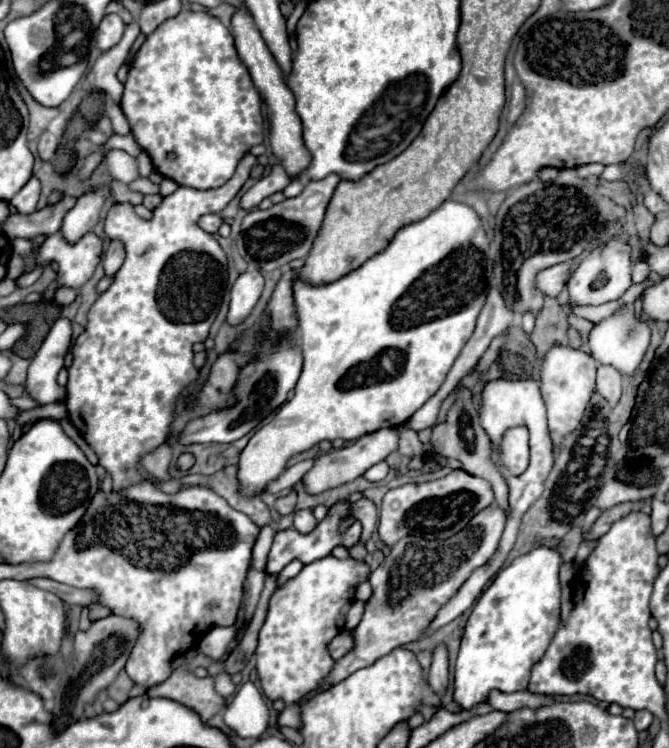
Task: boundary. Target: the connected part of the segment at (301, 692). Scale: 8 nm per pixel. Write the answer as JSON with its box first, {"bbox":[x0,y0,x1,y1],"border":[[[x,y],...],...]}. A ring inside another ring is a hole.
{"bbox":[256,556,370,704],"border":[[[326,556],[306,564],[298,576],[276,588],[256,648],[256,671],[266,698],[284,700],[286,704],[302,702],[318,688],[334,666],[326,644],[342,632],[356,586],[368,578],[368,572],[370,568],[364,562]]]}

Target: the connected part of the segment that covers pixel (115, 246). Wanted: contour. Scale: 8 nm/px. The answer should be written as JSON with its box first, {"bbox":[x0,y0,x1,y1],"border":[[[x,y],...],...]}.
{"bbox":[104,240,126,276],"border":[[[112,240],[106,254],[104,254],[104,270],[106,270],[106,276],[112,276],[120,270],[122,262],[126,258],[126,248],[120,240]]]}

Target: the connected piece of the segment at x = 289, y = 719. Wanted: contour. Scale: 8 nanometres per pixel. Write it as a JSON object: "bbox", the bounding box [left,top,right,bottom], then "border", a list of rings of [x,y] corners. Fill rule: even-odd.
{"bbox":[278,704,302,730],"border":[[[290,704],[286,706],[280,716],[278,716],[278,726],[290,726],[290,728],[296,728],[300,730],[302,728],[302,710],[300,710],[300,704]]]}

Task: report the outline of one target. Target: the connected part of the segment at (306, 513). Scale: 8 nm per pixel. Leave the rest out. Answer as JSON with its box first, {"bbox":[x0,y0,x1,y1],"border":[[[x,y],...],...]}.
{"bbox":[294,510,318,534],"border":[[[298,510],[298,512],[294,514],[294,528],[296,528],[298,532],[302,532],[302,534],[312,532],[312,530],[316,528],[316,524],[318,524],[318,522],[316,522],[312,510]]]}

